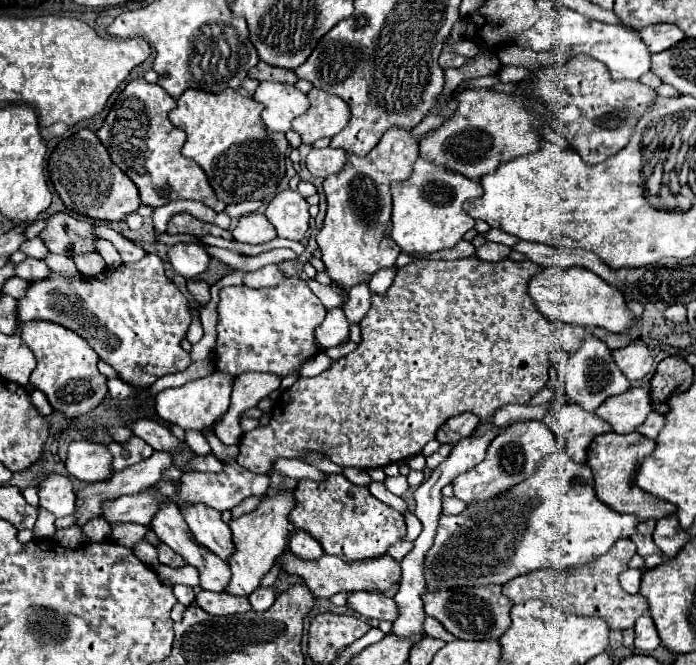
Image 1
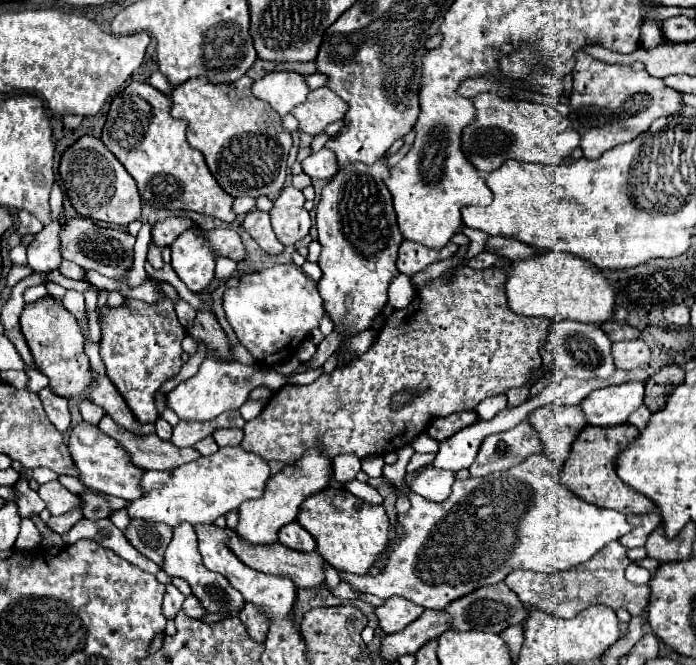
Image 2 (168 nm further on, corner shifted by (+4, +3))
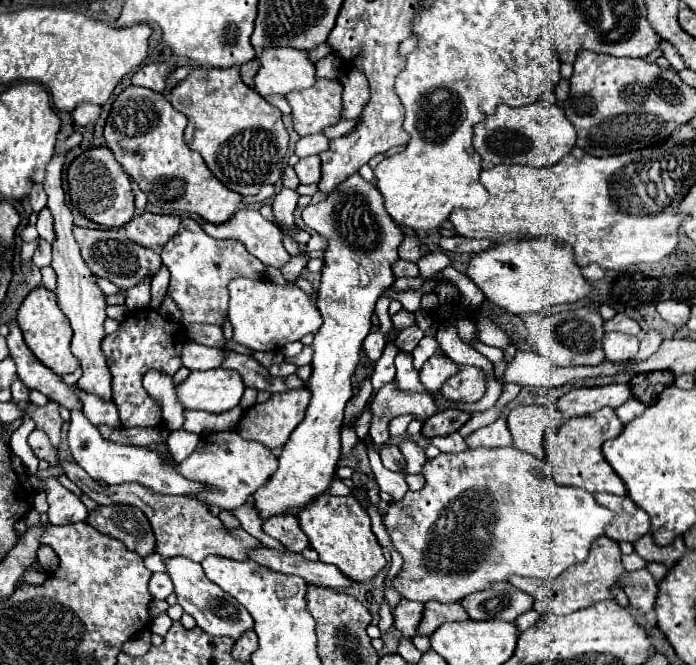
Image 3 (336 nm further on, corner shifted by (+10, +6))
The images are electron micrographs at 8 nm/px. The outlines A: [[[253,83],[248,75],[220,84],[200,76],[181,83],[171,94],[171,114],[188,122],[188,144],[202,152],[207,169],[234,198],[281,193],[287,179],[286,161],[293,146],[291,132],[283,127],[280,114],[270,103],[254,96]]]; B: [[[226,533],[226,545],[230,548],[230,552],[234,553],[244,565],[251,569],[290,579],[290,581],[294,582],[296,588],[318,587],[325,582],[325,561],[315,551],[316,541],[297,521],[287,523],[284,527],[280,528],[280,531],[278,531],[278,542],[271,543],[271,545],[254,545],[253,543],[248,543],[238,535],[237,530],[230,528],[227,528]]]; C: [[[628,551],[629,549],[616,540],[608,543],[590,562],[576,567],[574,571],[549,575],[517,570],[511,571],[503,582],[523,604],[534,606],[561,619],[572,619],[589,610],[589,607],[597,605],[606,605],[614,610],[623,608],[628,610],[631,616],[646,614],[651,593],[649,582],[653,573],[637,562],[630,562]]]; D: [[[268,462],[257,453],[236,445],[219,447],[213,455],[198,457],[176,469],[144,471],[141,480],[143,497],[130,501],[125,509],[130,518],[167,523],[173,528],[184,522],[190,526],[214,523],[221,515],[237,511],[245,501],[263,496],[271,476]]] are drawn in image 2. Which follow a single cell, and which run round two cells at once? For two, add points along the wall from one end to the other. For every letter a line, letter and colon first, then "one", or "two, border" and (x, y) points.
A: one
B: two, border (278, 542), (301, 552), (314, 551)
C: two, border (630, 562), (624, 571), (624, 575), (634, 583), (648, 584)
D: one

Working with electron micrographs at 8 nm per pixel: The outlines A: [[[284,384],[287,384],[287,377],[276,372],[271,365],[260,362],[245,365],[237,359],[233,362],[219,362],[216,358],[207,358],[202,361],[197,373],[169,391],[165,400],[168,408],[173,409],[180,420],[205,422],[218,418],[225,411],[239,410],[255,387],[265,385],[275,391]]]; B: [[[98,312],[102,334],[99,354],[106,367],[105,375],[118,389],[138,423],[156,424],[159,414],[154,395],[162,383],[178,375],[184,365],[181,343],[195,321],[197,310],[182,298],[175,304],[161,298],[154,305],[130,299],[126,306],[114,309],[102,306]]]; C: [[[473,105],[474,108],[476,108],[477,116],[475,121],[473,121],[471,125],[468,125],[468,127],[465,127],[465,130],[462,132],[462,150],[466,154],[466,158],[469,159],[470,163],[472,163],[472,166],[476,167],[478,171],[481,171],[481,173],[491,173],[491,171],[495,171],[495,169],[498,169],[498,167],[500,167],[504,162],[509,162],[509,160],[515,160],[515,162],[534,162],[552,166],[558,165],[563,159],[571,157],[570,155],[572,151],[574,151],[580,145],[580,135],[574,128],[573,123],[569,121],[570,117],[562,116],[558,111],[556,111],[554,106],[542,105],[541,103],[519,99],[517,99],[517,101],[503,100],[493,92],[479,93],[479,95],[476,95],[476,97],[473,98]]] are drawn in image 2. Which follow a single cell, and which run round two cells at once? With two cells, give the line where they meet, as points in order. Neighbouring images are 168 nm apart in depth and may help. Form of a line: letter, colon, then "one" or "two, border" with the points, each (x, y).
A: one
B: two, border (175, 304), (174, 310), (177, 320), (186, 330)
C: one

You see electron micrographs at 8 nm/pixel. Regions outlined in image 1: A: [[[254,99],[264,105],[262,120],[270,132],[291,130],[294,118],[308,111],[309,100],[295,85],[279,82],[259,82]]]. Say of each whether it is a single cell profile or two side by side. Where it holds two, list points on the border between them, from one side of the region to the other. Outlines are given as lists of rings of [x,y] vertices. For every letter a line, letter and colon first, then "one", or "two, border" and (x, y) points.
A: one

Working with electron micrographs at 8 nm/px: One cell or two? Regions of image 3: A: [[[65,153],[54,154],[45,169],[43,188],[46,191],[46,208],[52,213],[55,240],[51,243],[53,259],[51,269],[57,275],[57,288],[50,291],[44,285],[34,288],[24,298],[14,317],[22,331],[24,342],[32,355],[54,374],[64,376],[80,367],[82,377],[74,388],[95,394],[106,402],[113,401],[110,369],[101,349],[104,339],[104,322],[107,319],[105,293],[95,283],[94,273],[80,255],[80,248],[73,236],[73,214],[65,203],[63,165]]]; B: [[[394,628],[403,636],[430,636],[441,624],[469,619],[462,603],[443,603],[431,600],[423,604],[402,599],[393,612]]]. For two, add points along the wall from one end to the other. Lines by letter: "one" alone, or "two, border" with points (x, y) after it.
A: two, border (55, 291), (56, 303), (67, 317), (73, 332), (70, 350), (78, 360), (80, 367)
B: two, border (424, 604), (421, 617), (415, 627), (416, 634)

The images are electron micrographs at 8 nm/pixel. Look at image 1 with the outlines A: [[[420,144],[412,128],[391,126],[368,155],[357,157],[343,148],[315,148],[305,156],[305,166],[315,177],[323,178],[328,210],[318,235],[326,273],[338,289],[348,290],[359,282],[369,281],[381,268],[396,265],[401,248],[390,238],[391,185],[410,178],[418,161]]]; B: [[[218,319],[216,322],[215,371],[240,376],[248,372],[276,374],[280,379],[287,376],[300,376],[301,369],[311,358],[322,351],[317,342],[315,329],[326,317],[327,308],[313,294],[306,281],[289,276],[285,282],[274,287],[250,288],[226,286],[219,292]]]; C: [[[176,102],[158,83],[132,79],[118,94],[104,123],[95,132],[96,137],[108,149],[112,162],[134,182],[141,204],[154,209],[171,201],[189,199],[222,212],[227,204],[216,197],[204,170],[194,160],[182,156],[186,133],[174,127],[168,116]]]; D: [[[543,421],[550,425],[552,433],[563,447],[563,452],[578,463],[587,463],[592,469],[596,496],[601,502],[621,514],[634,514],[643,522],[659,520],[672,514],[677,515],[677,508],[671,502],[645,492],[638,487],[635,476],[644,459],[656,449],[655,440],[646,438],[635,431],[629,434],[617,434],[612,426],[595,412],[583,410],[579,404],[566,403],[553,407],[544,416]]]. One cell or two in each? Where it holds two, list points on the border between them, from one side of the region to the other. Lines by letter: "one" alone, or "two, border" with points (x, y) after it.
A: two, border (348, 154), (341, 168), (336, 173), (327, 175), (323, 179)
B: one
C: one
D: two, border (612, 431), (601, 433), (589, 444), (586, 452), (587, 462)

